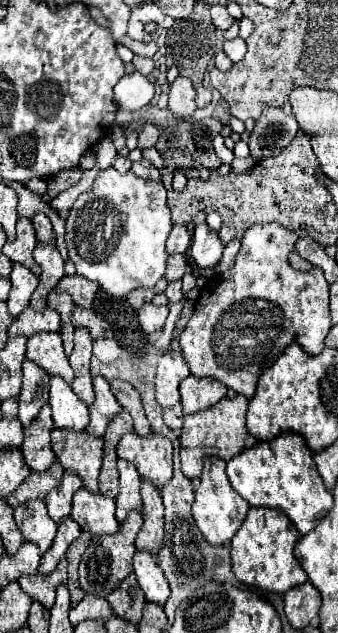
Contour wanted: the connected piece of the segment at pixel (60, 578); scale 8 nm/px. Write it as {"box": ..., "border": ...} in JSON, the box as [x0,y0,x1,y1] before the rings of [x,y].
{"box":[18,561,66,609],"border":[[[60,561],[60,565],[48,575],[48,577],[22,577],[18,581],[24,593],[28,593],[34,601],[44,605],[44,609],[52,609],[54,605],[54,593],[58,585],[66,585],[66,561]]]}

